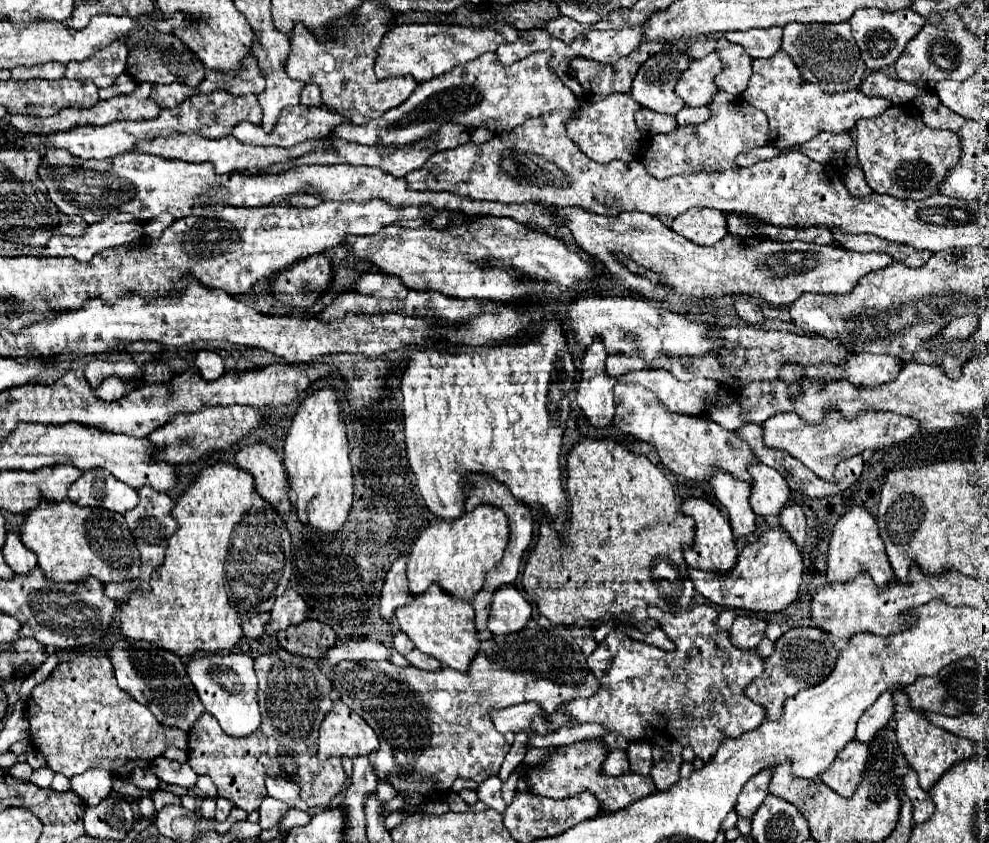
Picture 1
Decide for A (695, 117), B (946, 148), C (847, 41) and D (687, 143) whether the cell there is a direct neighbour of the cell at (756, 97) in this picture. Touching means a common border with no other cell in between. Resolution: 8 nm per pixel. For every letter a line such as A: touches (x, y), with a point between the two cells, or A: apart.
A: apart
B: touches (870, 117)
C: touches (809, 80)
D: touches (762, 112)

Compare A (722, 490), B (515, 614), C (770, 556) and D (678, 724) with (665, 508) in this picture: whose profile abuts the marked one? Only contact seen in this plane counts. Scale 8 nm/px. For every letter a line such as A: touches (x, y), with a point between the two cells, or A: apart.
A: apart
B: touches (529, 599)
C: touches (691, 580)
D: touches (660, 610)

